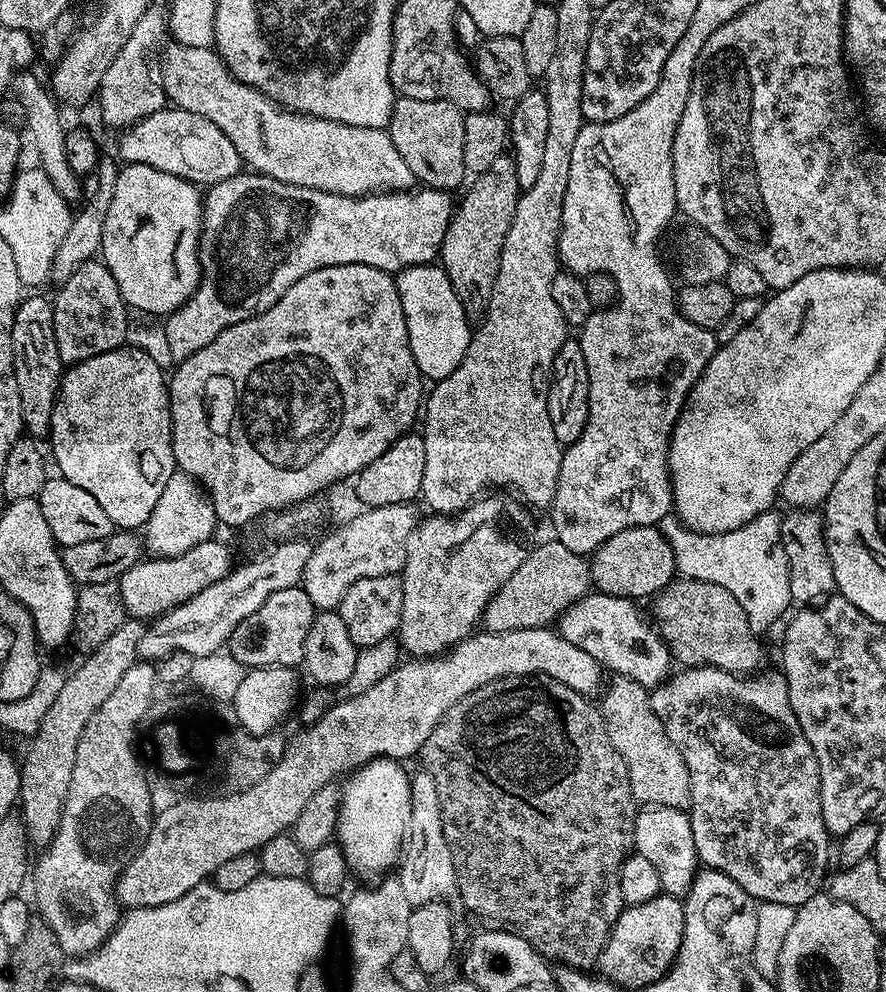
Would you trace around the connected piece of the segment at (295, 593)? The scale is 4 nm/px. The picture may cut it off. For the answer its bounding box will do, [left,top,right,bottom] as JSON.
[226,587,318,669]

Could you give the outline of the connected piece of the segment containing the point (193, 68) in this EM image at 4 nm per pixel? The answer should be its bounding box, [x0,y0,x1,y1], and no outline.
[158,42,417,196]

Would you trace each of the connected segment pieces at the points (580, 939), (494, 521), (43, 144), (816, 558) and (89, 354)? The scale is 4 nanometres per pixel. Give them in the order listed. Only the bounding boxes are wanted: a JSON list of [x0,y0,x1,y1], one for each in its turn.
[[418,676,638,969],[398,494,533,657],[8,70,81,204],[781,510,836,606],[51,258,130,366]]

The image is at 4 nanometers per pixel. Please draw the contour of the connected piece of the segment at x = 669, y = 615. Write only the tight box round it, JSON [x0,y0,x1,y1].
[651,578,764,677]

